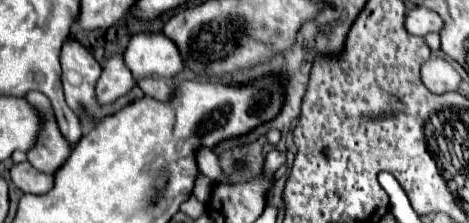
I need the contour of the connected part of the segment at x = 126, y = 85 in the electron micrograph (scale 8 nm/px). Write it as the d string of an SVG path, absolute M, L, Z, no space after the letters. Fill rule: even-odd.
M112 54L102 70L102 76L96 84L96 98L100 104L112 104L126 92L134 88L132 72L126 68L122 54Z

